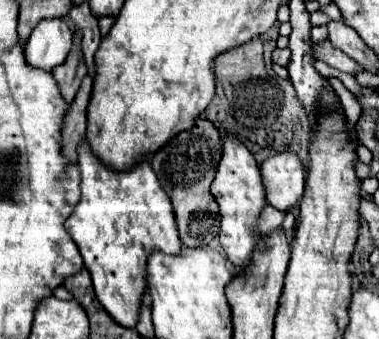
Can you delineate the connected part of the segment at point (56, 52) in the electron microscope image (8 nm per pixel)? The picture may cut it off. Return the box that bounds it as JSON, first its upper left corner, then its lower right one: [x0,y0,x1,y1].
[25,19,71,71]

